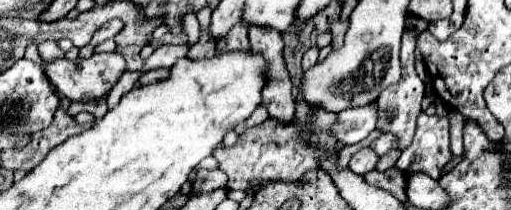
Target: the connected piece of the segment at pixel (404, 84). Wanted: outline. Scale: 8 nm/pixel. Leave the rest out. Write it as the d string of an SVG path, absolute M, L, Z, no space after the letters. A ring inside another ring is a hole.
M409 24L405 26L403 32L403 42L401 42L401 80L389 88L385 88L381 92L381 96L377 98L379 104L379 122L377 128L383 132L391 132L399 138L399 150L403 150L405 146L409 146L411 138L413 138L413 130L415 130L415 118L421 112L421 102L425 96L425 86L419 80L417 72L415 72L415 28Z

